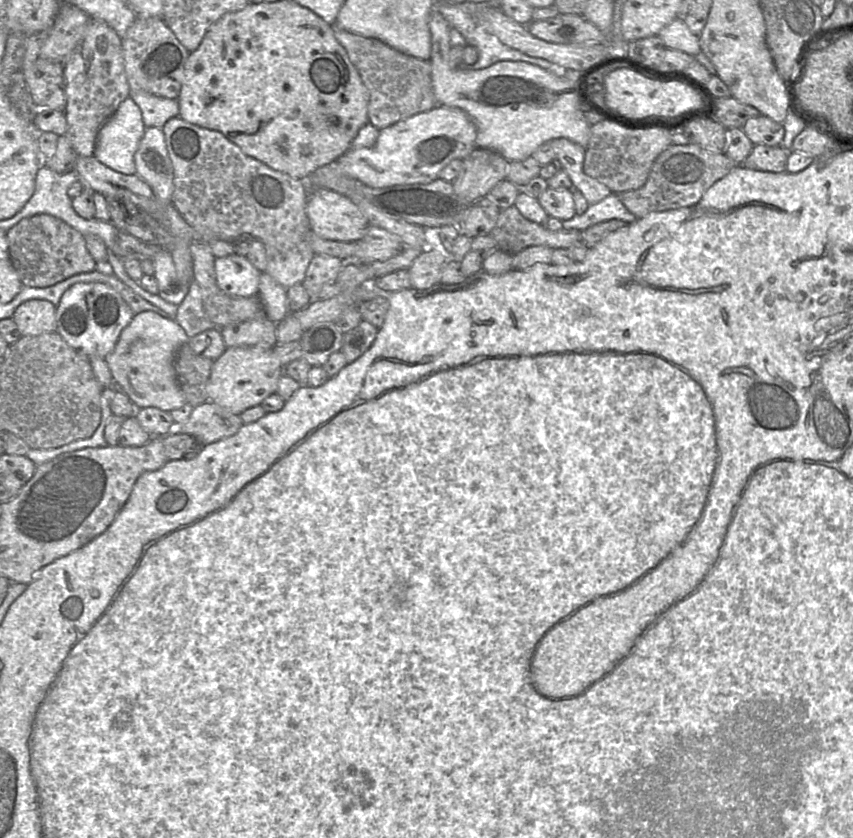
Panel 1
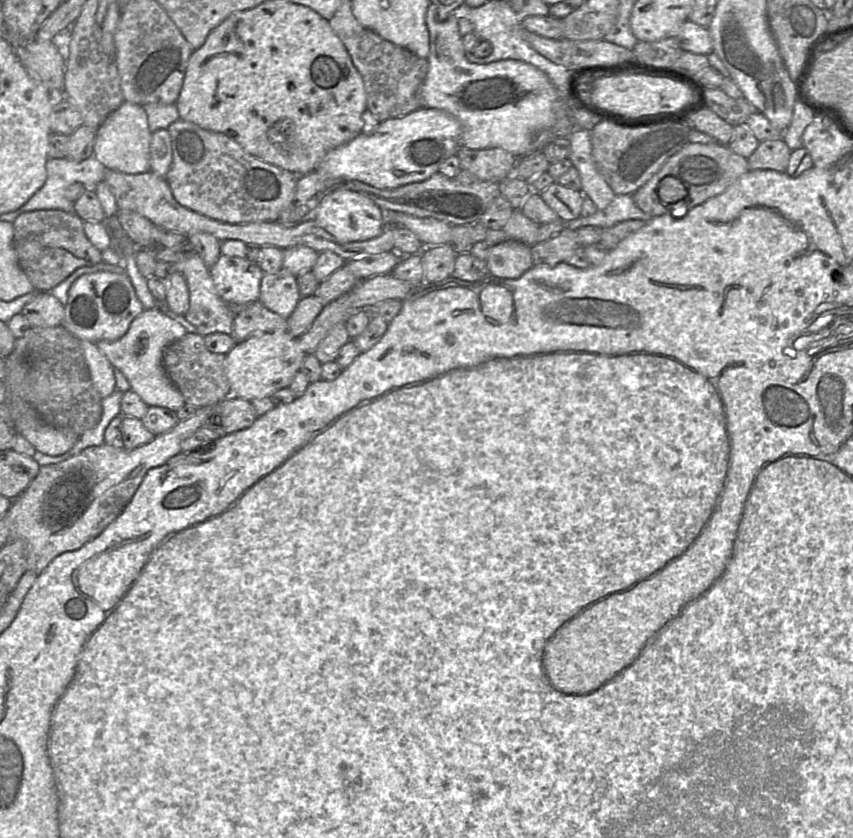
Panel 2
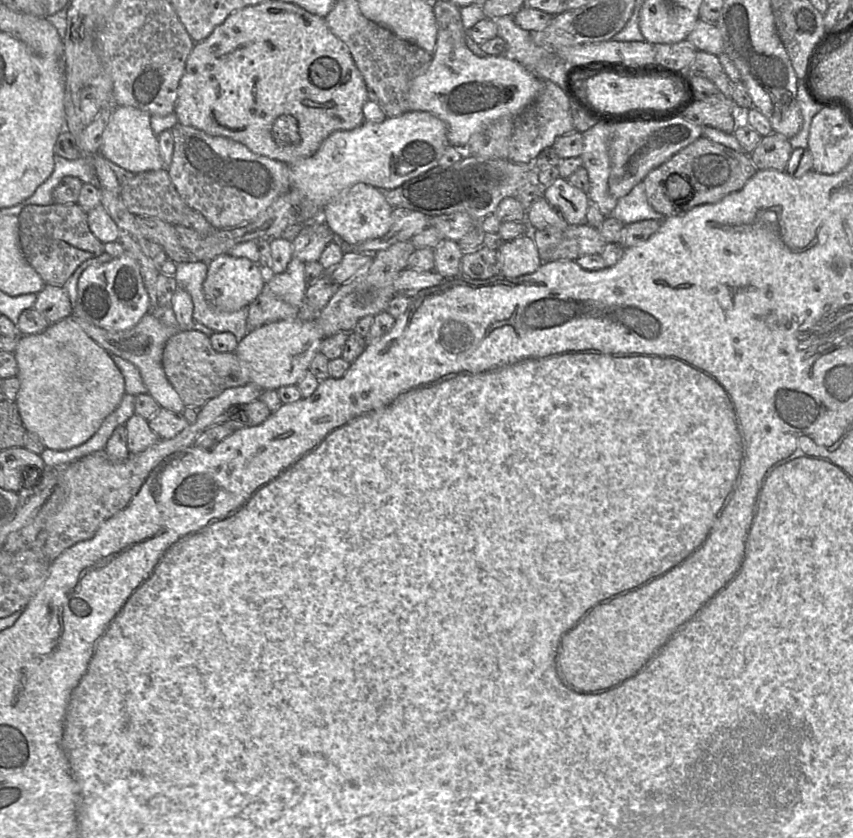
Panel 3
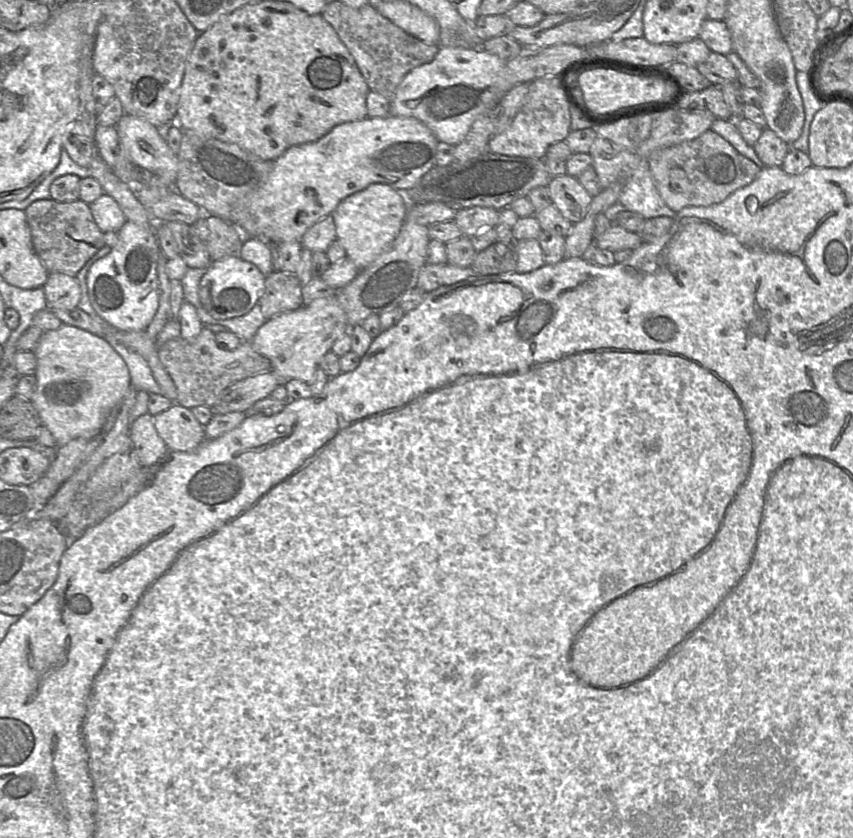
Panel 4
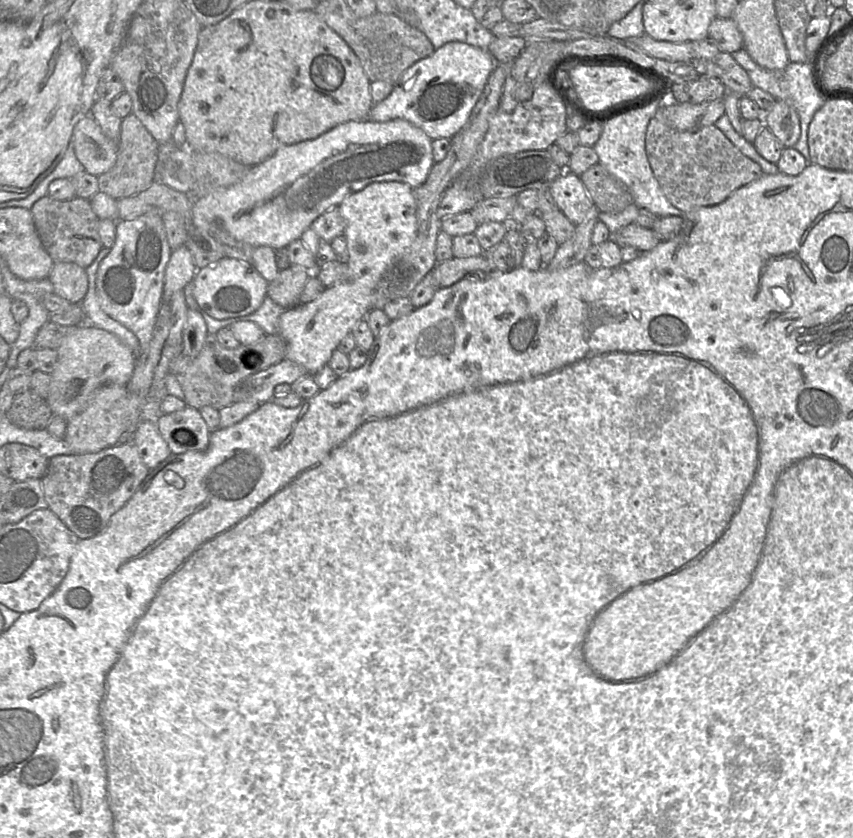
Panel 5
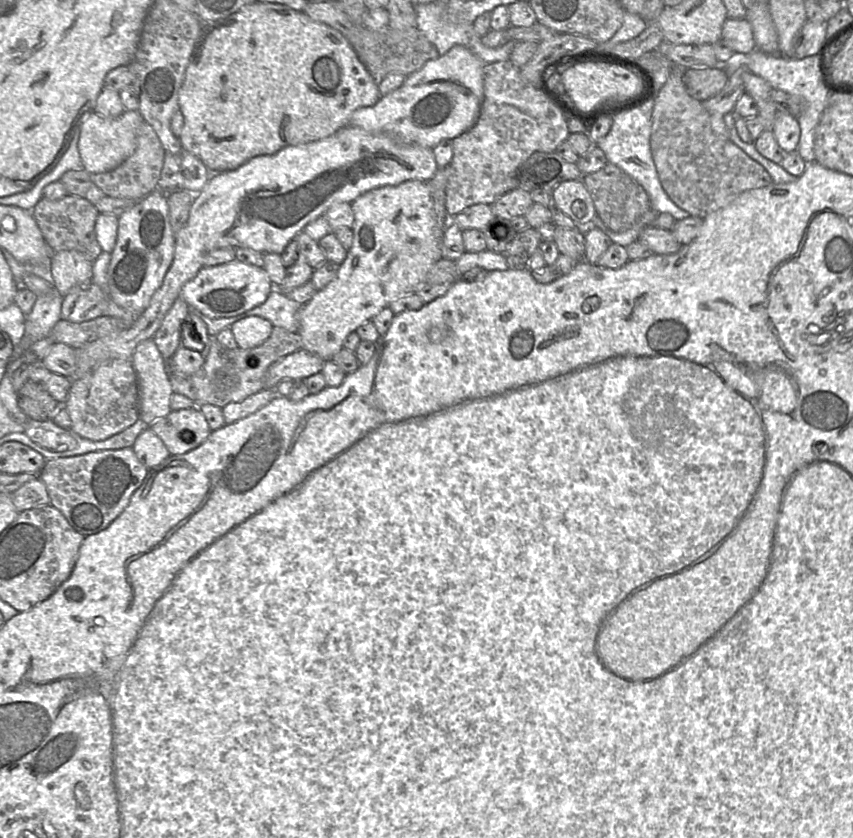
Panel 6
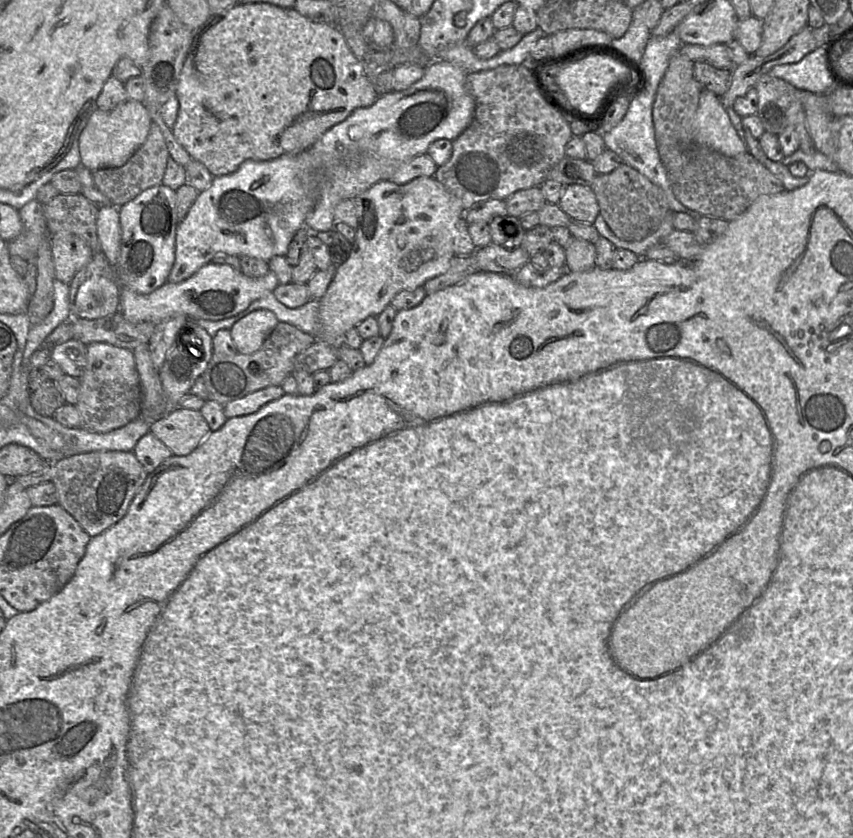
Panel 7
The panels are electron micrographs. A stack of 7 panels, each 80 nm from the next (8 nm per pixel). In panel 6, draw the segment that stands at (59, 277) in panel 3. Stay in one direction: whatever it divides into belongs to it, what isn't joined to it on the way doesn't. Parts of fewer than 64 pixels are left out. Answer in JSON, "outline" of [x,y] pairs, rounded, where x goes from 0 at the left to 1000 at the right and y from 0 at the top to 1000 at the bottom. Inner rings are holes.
{"outline":[[[79,232],[69,239],[49,235],[38,248],[36,255],[60,300],[89,300],[109,313],[120,297],[111,282],[111,264],[115,251],[100,235]]]}

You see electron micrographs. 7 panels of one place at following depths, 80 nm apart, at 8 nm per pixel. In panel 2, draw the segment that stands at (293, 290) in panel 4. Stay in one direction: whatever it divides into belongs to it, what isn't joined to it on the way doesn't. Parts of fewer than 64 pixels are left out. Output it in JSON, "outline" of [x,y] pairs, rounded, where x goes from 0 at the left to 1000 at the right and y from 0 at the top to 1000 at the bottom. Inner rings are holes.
{"outline":[[[301,358],[278,369],[270,400],[278,409],[301,397],[335,396],[335,382]]]}

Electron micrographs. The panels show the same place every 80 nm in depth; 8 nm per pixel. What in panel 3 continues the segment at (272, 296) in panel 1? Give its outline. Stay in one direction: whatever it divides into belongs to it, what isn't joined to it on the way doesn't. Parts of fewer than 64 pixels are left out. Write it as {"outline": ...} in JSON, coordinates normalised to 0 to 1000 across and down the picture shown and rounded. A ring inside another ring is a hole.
{"outline":[[[342,308],[335,322],[326,327],[314,327],[312,341],[324,353],[352,368],[358,363],[360,338],[358,334],[358,314]]]}

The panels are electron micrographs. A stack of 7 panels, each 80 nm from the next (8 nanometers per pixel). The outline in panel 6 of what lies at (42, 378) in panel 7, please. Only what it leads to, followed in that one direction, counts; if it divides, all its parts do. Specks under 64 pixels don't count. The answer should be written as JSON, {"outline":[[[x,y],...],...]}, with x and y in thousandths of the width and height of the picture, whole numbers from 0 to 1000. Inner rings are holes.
{"outline":[[[32,455],[20,467],[21,484],[29,496],[40,502],[61,501],[74,484],[46,456]]]}

